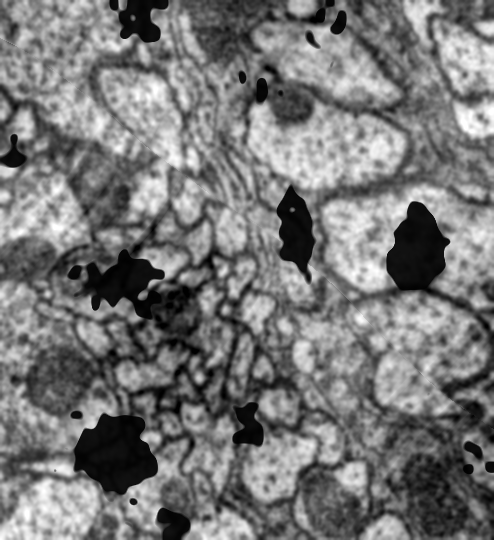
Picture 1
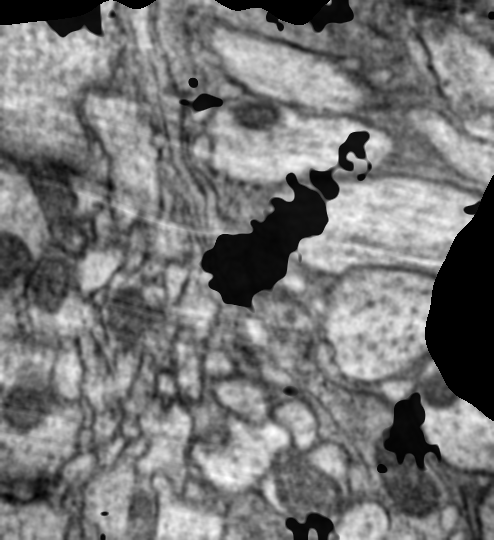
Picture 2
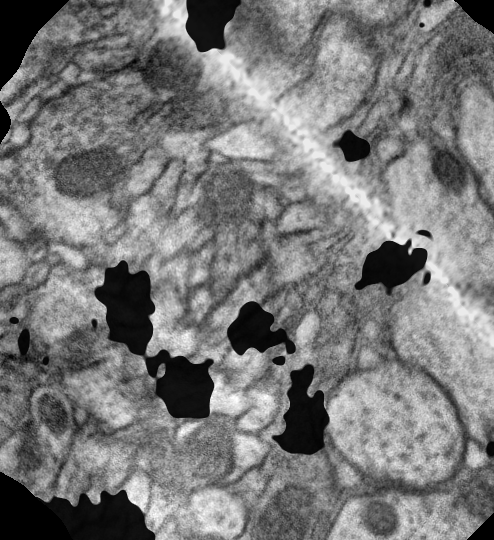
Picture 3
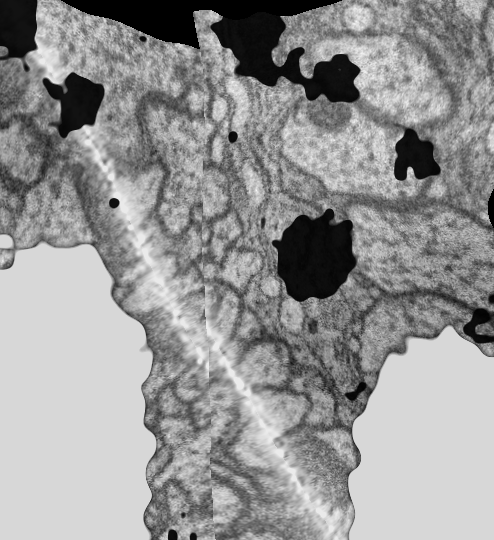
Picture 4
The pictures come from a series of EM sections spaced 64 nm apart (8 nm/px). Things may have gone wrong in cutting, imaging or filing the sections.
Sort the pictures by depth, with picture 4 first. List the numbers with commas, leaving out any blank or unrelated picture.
4, 1, 3, 2

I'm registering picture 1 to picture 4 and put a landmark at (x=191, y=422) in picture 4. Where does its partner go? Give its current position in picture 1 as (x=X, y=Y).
(x=206, y=404)

